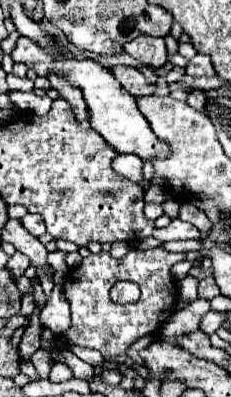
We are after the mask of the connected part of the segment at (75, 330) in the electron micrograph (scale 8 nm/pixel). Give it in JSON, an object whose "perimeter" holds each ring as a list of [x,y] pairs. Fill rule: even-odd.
{"perimeter":[[[132,248],[124,258],[116,260],[108,252],[90,254],[80,266],[72,268],[64,278],[64,296],[72,308],[72,324],[66,332],[56,336],[58,346],[82,346],[98,350],[108,364],[112,358],[126,354],[126,350],[146,334],[160,330],[174,314],[178,302],[178,286],[170,274],[174,262],[184,260],[184,254],[166,252],[162,248],[138,250]],[[128,280],[140,286],[140,300],[134,304],[114,304],[108,296],[114,282]]]}

